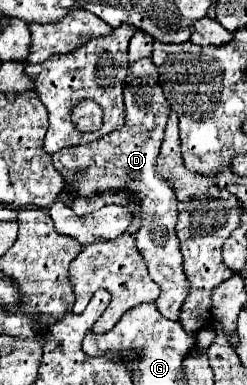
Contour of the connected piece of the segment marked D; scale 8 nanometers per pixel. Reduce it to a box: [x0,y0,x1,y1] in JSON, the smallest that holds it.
[53,58,189,320]

